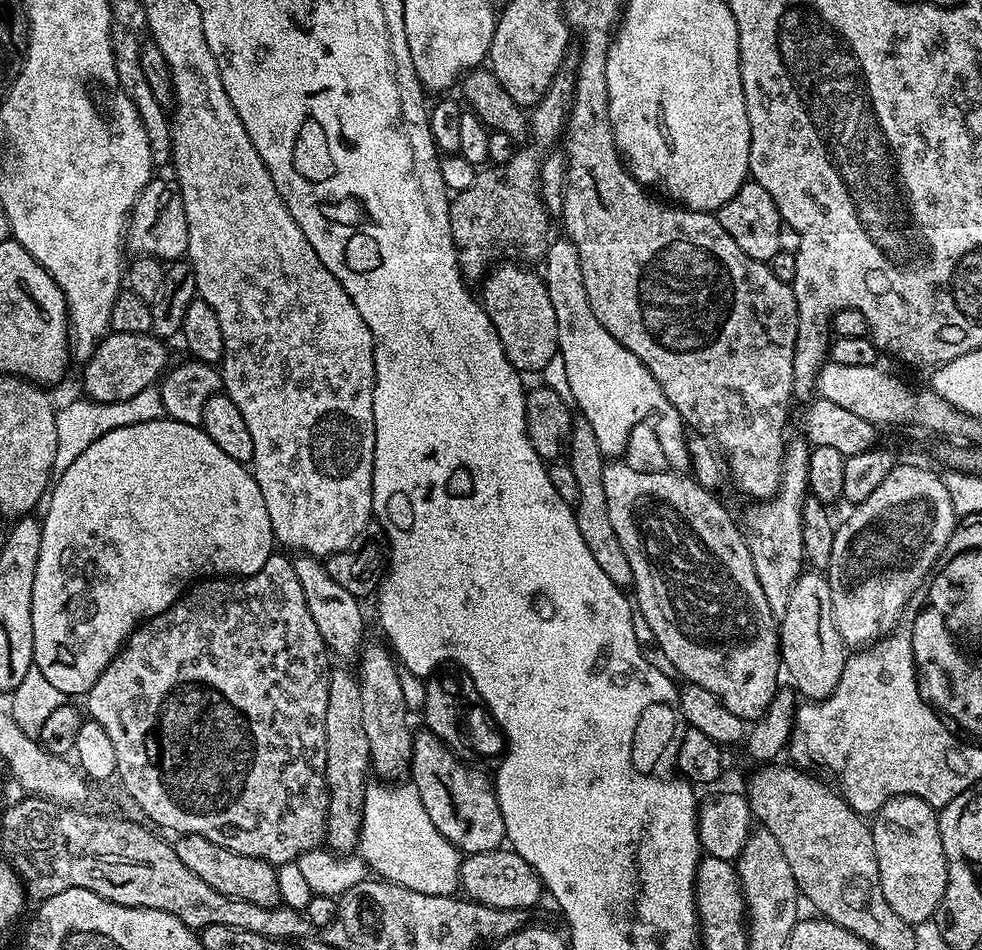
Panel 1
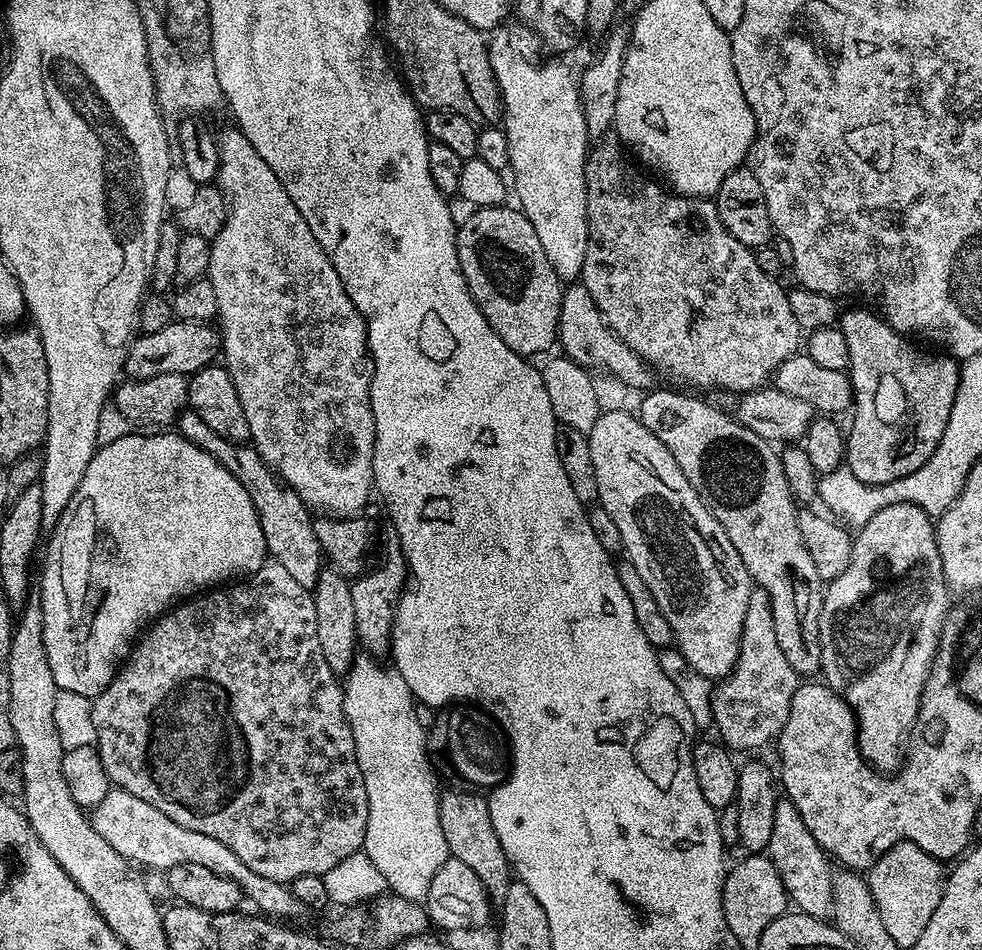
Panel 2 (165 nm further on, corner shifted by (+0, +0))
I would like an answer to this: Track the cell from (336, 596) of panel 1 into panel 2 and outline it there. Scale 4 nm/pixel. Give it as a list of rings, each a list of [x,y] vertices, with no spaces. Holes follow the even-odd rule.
[[[185,410],[180,413],[178,432],[190,442],[194,442],[194,446],[206,450],[206,454],[226,466],[226,470],[230,470],[230,474],[234,474],[234,478],[242,482],[246,494],[250,494],[250,502],[254,502],[254,510],[262,526],[262,538],[266,538],[269,557],[277,560],[287,572],[294,574],[295,580],[311,590],[318,582],[322,553],[312,525],[314,516],[308,505],[272,471],[272,467],[256,453],[251,443],[235,444],[222,438],[222,434],[214,434],[214,430],[210,430],[210,426],[206,426],[206,422],[202,422],[196,412]]]

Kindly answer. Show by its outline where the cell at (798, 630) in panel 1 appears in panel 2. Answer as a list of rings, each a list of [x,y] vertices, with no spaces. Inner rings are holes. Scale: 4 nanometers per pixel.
[[[658,388],[643,393],[644,401],[638,409],[641,422],[674,454],[674,462],[678,462],[690,486],[694,486],[704,505],[718,518],[722,530],[726,530],[726,538],[738,550],[753,581],[767,588],[778,646],[782,646],[786,662],[801,677],[819,673],[820,615],[825,589],[803,541],[802,526],[796,521],[798,505],[786,486],[780,452],[769,441],[758,438],[754,430],[746,430],[725,409],[723,412],[699,400],[699,395]]]

